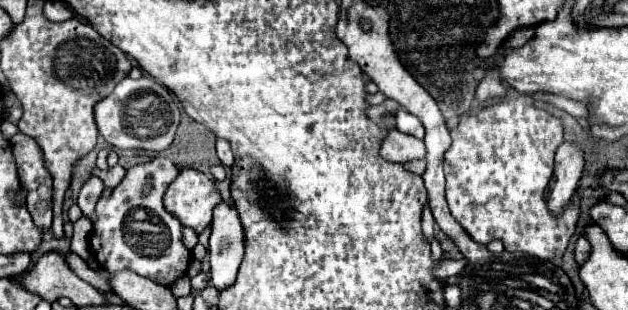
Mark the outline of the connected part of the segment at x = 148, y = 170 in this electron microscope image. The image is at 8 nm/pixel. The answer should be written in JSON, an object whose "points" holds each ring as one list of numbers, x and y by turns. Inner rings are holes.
{"points":[[155,157,149,163,135,165,127,171,119,187,111,197,101,197,97,203,97,221,91,233,91,255,109,273,131,269,133,273,157,281,159,285,173,285,183,273,187,273,191,253,181,243,181,223,163,207,163,195,169,183,177,177,177,167,165,159],[151,179,151,191,143,195,145,183]]}

